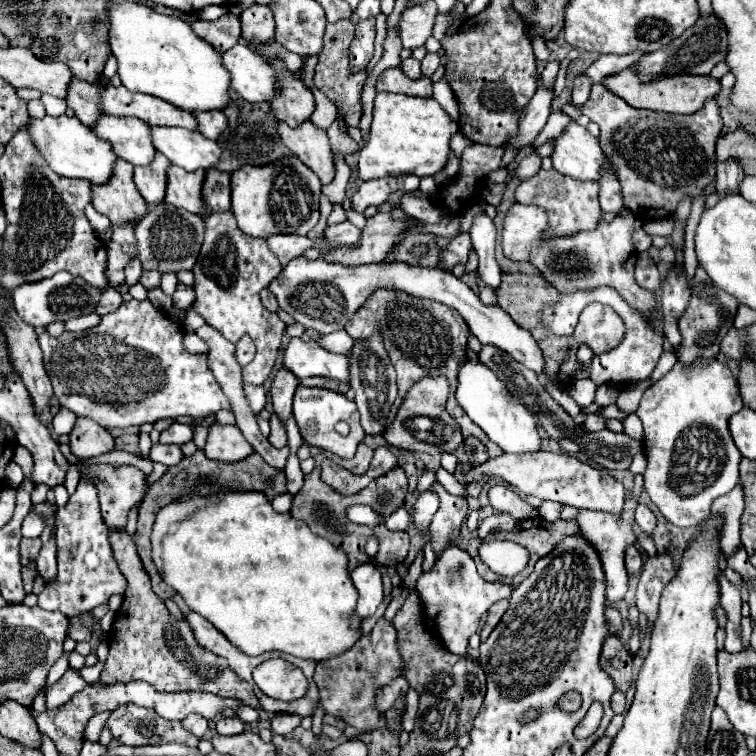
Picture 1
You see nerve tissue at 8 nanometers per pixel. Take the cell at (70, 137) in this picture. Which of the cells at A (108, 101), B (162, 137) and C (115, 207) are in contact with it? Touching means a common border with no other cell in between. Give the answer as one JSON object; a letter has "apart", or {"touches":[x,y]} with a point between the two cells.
{"A":"apart","B":"apart","C":{"touches":[108,177]}}

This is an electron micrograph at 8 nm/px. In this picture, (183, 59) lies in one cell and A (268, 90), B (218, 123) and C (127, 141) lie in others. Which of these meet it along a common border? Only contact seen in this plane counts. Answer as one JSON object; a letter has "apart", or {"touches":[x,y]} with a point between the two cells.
{"A":{"touches":[228,74]},"B":{"touches":[208,109]},"C":"apart"}

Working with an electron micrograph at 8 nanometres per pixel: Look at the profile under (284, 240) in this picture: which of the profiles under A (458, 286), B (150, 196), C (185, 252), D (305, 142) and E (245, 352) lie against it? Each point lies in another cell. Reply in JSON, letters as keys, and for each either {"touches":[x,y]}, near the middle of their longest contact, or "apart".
{"A":{"touches":[291,260]},"B":"apart","C":"apart","D":"apart","E":"apart"}

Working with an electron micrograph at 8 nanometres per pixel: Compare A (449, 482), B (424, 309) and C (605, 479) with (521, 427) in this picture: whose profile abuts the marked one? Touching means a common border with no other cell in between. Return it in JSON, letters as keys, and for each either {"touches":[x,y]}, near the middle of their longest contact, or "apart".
{"A":"apart","B":{"touches":[456,372]},"C":{"touches":[521,453]}}

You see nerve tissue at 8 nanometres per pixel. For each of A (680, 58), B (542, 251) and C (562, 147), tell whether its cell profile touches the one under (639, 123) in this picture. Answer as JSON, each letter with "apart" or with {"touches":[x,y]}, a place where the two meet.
{"A":"apart","B":{"touches":[636,216]},"C":{"touches":[601,147]}}

